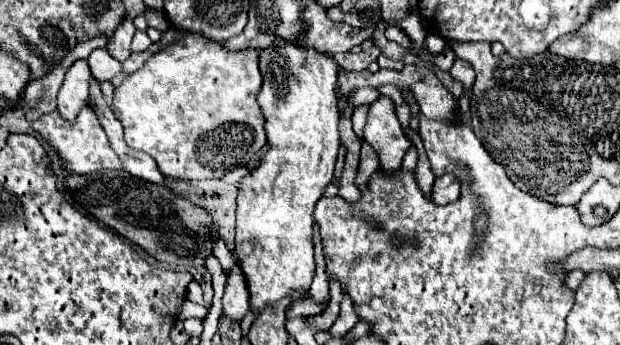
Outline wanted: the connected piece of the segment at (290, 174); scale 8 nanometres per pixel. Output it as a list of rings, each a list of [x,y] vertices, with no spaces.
[[[275,41],[271,49],[261,51],[261,75],[263,89],[259,93],[259,105],[265,115],[265,131],[269,139],[269,151],[247,177],[243,177],[237,197],[237,227],[235,227],[235,249],[233,255],[245,275],[249,305],[259,315],[271,301],[281,301],[293,293],[309,289],[315,259],[313,259],[313,207],[323,197],[325,187],[333,179],[337,151],[341,147],[339,137],[339,111],[335,97],[335,83],[339,65],[323,53],[303,51],[297,45]]]

